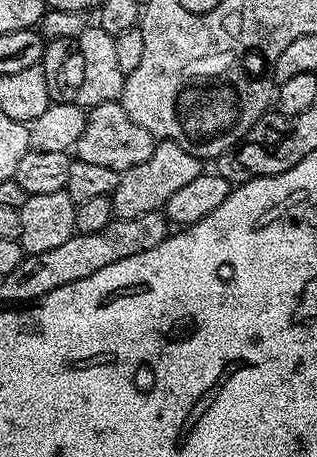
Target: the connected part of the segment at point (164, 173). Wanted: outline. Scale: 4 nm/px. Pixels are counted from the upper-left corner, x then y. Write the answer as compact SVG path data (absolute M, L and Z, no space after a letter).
M169 140L157 143L154 154L146 158L146 162L120 173L118 186L111 194L112 215L117 220L122 218L142 218L142 214L150 214L163 209L166 202L181 186L186 186L202 171L202 161L194 154L186 154L182 146Z

